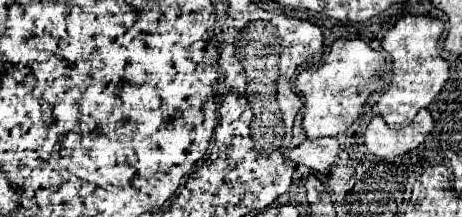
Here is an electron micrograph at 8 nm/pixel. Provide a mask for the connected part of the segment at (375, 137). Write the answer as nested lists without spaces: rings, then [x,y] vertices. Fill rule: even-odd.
[[[376,115],[366,127],[364,145],[372,155],[378,155],[382,159],[396,157],[416,149],[424,141],[424,137],[432,131],[432,127],[434,127],[434,121],[430,119],[422,121],[418,115],[418,119],[414,119],[408,127],[394,131],[384,123],[380,115]]]

